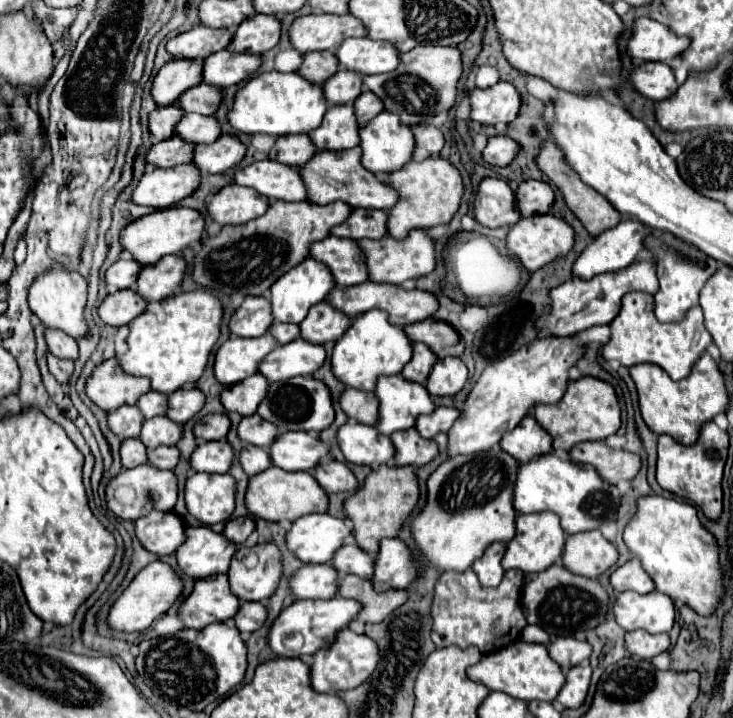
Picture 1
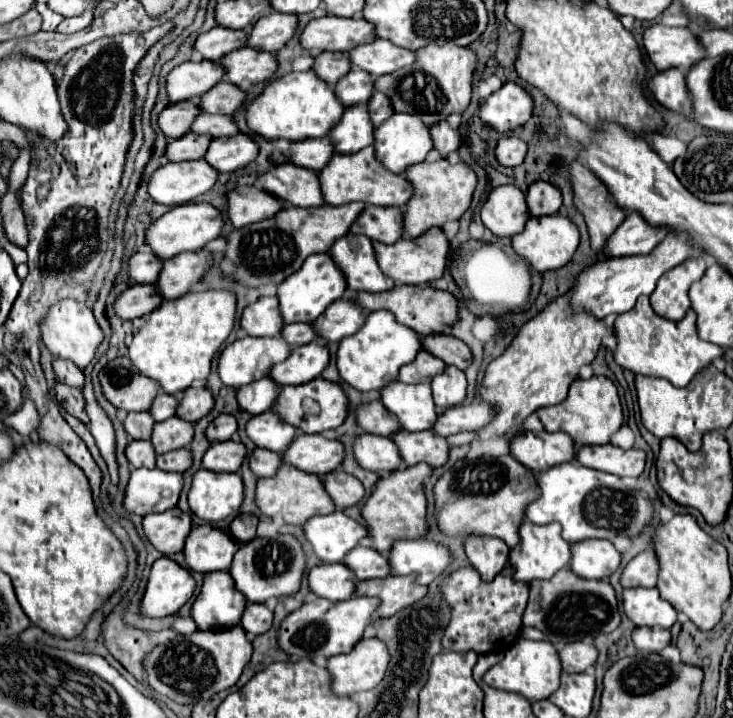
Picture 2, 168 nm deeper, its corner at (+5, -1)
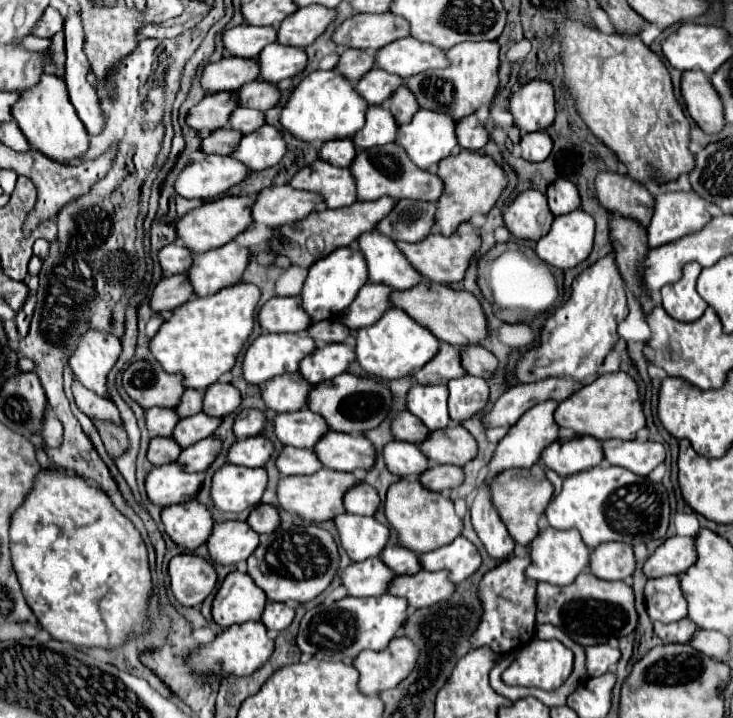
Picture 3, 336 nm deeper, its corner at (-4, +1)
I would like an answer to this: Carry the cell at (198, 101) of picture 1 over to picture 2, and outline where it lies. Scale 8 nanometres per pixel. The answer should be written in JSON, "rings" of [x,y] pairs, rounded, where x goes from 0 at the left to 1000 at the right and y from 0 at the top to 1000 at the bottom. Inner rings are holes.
{"rings":[[[300,113],[300,116],[295,116],[295,121],[281,127],[278,132],[273,132],[273,155],[314,160],[330,146],[333,135],[336,132],[330,124],[325,124],[322,118],[317,118],[311,113]]]}

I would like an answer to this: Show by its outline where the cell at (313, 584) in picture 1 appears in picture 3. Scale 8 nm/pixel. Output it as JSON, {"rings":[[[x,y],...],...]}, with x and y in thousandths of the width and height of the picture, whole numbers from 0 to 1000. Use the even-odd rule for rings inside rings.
{"rings":[[[517,776],[492,784],[479,784],[468,798],[465,809],[482,831],[517,831],[528,826],[531,809],[536,809],[536,795],[523,787]]]}

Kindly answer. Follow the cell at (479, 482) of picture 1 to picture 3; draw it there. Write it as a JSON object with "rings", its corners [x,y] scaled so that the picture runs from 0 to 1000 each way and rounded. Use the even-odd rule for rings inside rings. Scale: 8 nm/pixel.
{"rings":[[[730,645],[724,653],[686,656],[683,662],[678,662],[673,667],[670,689],[673,689],[673,701],[675,701],[686,728],[692,731],[697,748],[708,759],[722,759],[735,745],[735,731],[733,731],[735,720],[744,714],[744,706],[749,703],[752,689],[754,689],[754,675],[744,664],[738,648]]]}

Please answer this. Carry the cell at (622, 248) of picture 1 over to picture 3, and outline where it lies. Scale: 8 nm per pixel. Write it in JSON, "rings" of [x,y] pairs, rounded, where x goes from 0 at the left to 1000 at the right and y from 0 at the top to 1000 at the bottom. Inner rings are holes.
{"rings":[[[907,266],[894,277],[894,299],[883,319],[885,344],[924,336],[970,308],[965,283],[945,266]]]}

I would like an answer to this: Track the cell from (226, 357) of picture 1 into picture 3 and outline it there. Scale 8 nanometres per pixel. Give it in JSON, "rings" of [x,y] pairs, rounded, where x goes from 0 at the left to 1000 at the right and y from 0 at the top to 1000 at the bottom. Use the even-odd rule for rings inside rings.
{"rings":[[[364,464],[353,467],[342,483],[334,492],[332,500],[332,522],[345,536],[359,536],[362,531],[370,531],[372,525],[383,519],[405,519],[408,506],[416,494],[424,494],[430,489],[430,475],[422,467],[408,464]]]}

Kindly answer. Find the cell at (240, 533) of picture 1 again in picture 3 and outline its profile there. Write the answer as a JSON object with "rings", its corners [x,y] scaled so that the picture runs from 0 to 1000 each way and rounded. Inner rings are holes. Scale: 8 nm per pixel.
{"rings":[[[356,701],[356,703],[351,703],[351,706],[342,712],[337,728],[340,728],[351,742],[372,742],[372,737],[381,734],[383,723],[381,723],[381,712],[378,712],[372,703]]]}

